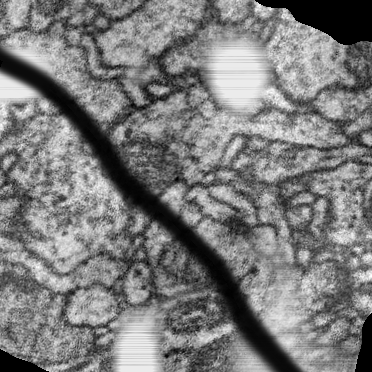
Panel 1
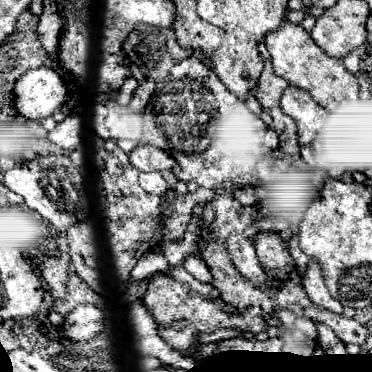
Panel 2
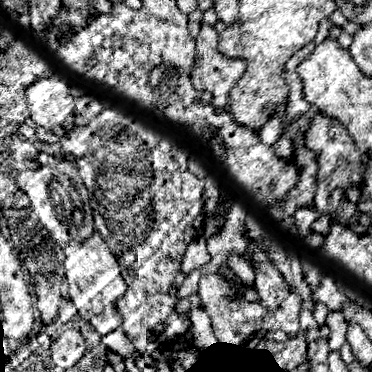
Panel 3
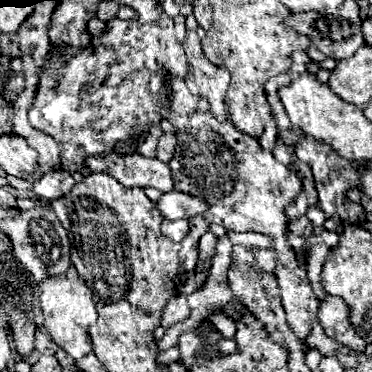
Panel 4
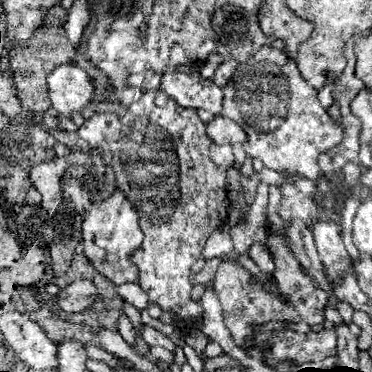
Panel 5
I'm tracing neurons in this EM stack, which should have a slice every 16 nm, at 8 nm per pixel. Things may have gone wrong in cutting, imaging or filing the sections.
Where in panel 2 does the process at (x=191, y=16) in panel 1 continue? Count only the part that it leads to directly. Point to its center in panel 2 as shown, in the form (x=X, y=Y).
(x=297, y=60)

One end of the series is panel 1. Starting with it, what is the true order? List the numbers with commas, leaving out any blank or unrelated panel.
1, 4, 3, 5, 2

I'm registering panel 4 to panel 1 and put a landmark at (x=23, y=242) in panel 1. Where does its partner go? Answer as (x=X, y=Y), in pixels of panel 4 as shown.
(x=46, y=71)

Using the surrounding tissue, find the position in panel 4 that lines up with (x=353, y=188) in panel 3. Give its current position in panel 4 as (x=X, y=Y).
(x=352, y=191)

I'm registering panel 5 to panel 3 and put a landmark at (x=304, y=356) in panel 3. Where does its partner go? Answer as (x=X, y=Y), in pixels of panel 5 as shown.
(x=333, y=349)

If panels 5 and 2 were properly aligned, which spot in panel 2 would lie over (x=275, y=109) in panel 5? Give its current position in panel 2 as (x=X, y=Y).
(x=204, y=126)

